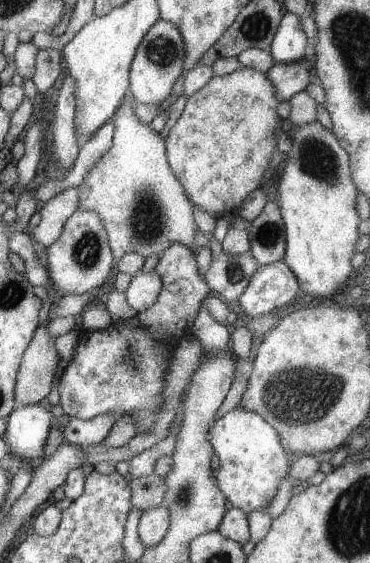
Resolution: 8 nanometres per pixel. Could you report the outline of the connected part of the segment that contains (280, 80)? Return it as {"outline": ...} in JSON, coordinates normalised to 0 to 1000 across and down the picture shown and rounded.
{"outline":[[[824,99],[797,110],[741,110],[719,128],[724,140],[743,158],[743,171],[781,178],[789,169],[822,160],[832,151],[832,119],[841,115],[838,99]]]}

